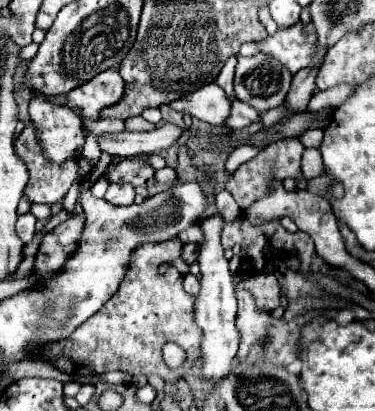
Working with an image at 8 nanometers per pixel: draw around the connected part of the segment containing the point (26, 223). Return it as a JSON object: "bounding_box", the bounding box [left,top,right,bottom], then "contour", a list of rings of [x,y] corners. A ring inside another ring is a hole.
{"bounding_box":[16,211,36,243],"contour":[[[30,211],[18,215],[18,221],[16,221],[16,233],[20,235],[22,241],[26,241],[26,243],[32,241],[32,237],[34,237],[34,227],[36,227],[36,217],[34,217]]]}

